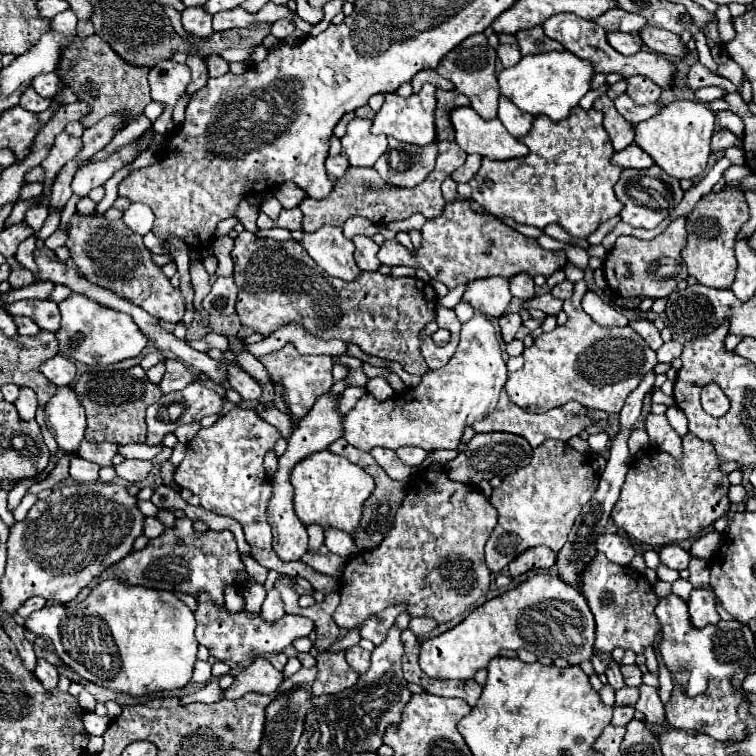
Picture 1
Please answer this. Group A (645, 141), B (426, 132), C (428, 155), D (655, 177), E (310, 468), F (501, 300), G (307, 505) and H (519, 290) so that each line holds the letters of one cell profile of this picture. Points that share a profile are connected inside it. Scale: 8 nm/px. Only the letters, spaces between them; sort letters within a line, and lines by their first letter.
A
B
C
D
E G
F
H

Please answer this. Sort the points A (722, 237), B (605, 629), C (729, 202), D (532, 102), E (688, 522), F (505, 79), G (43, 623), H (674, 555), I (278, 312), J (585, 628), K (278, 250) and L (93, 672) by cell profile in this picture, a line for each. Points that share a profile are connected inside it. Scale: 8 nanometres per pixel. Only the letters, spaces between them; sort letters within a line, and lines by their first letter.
A C
B
D F
E
G L
H
I K
J

